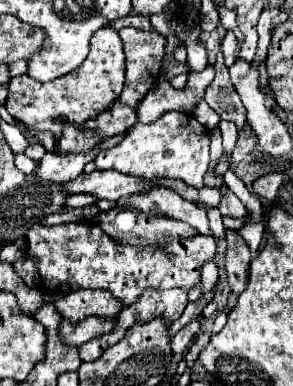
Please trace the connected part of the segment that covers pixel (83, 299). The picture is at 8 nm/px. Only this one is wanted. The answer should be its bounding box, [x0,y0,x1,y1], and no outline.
[55,289,123,323]

